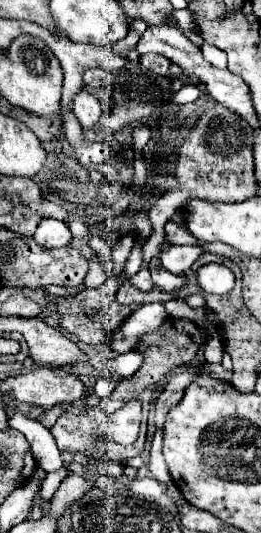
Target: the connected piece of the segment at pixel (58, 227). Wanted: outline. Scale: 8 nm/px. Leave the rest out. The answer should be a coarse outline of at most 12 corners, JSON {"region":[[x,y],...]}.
{"region":[[41,220],[33,238],[45,248],[73,240],[69,226]]}

